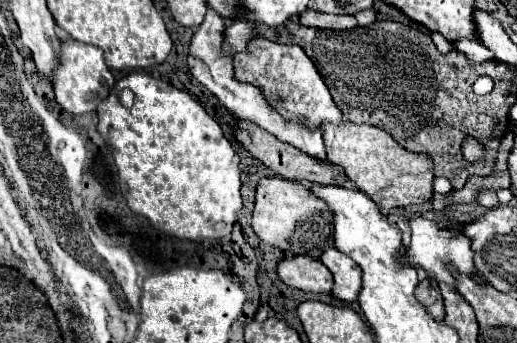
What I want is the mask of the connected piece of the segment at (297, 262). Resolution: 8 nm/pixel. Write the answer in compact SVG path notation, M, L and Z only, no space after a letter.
M312 256L284 258L278 264L278 276L284 284L304 292L330 292L332 274L330 270Z

